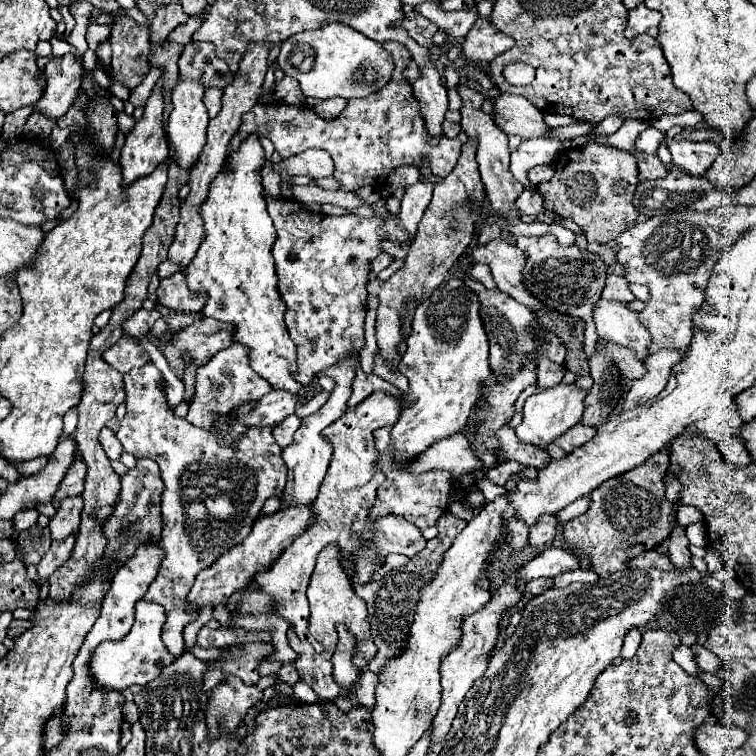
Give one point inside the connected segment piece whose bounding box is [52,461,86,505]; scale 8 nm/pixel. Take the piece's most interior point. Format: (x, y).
(72, 485)

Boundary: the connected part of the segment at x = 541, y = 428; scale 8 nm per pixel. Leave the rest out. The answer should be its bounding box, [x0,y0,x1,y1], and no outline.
[516,383,586,449]

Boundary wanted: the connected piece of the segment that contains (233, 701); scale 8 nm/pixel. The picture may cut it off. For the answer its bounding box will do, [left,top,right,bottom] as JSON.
[206,679,262,737]

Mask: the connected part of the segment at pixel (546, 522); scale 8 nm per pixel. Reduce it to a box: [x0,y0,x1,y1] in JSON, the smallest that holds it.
[528,515,556,549]

